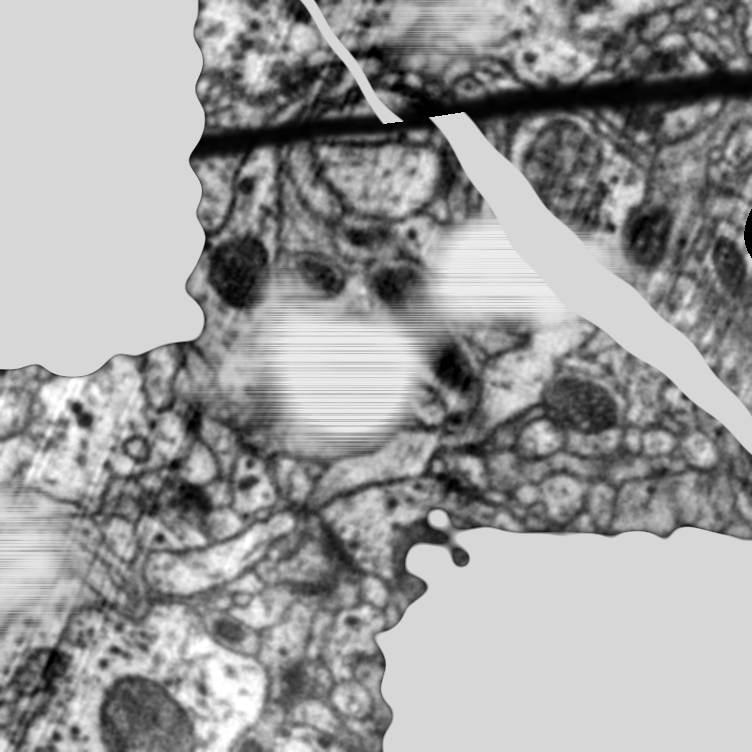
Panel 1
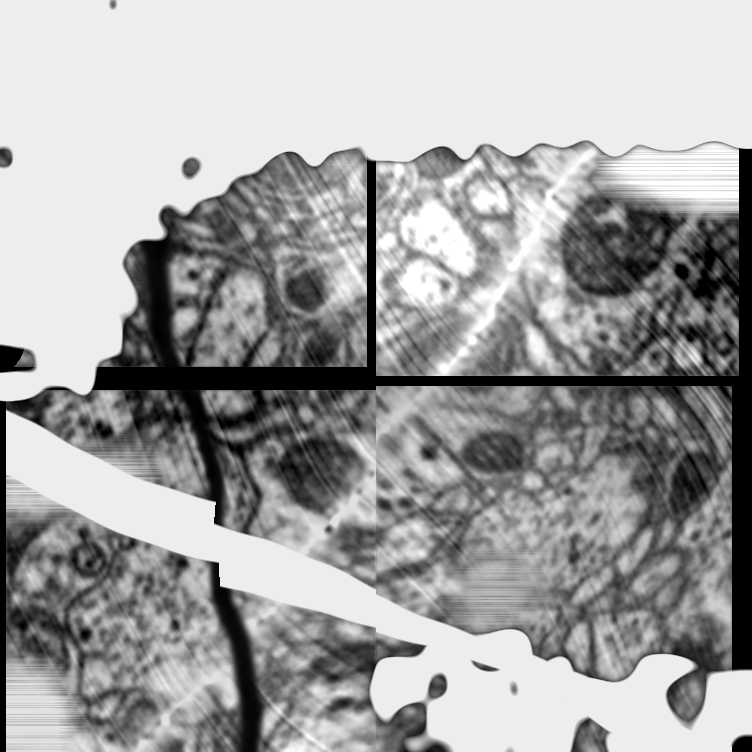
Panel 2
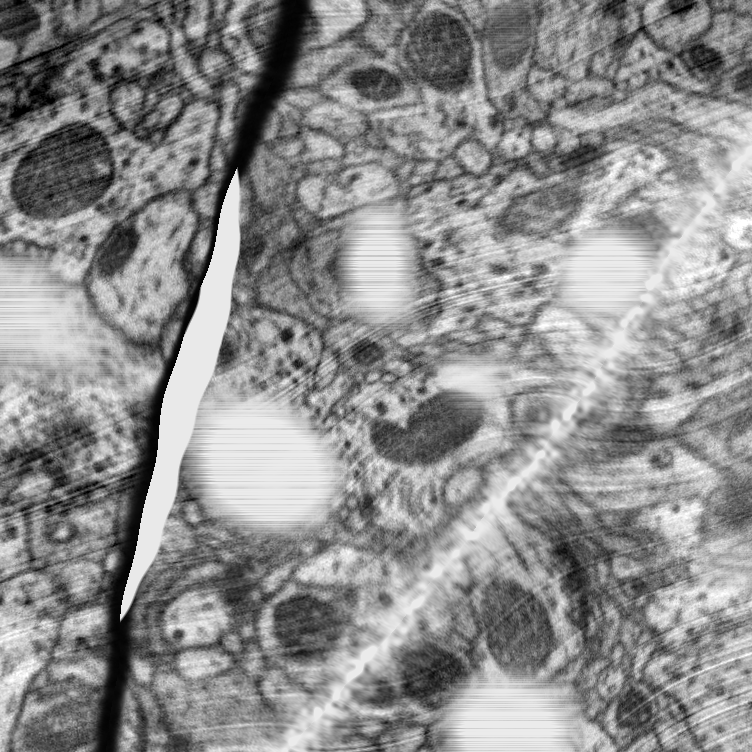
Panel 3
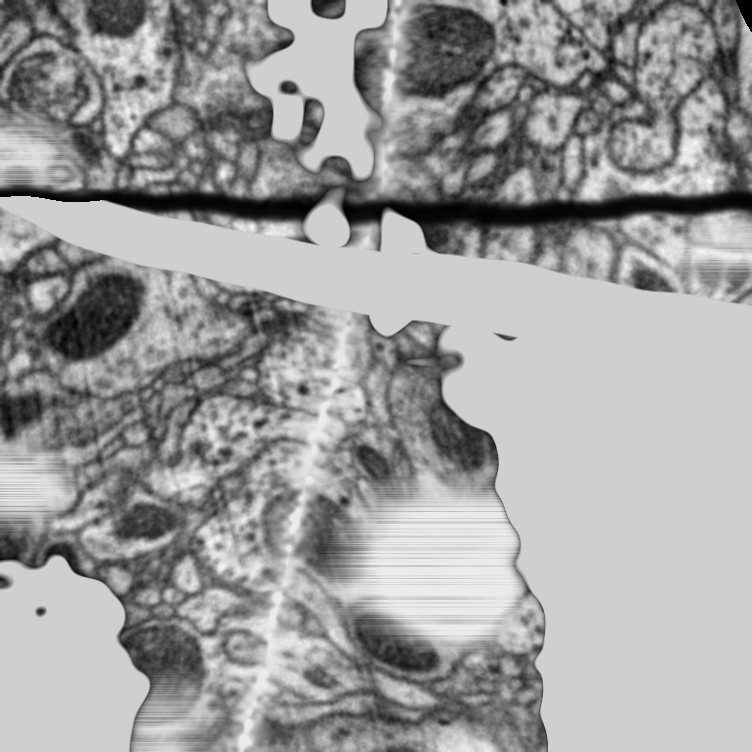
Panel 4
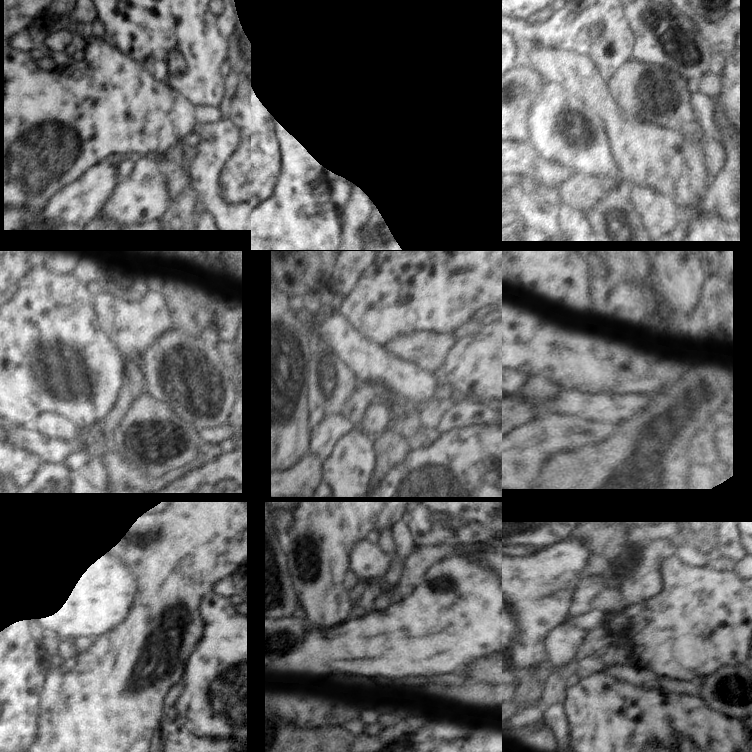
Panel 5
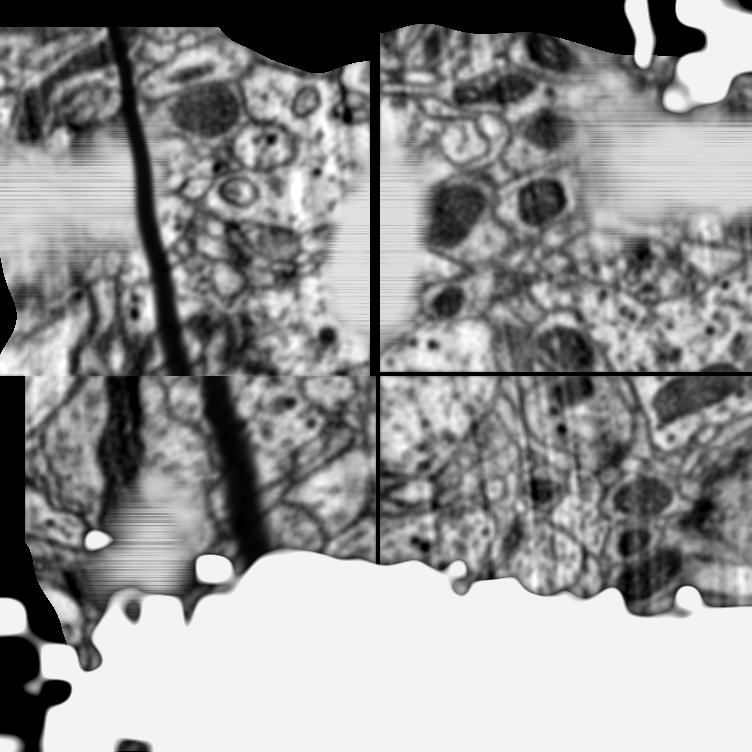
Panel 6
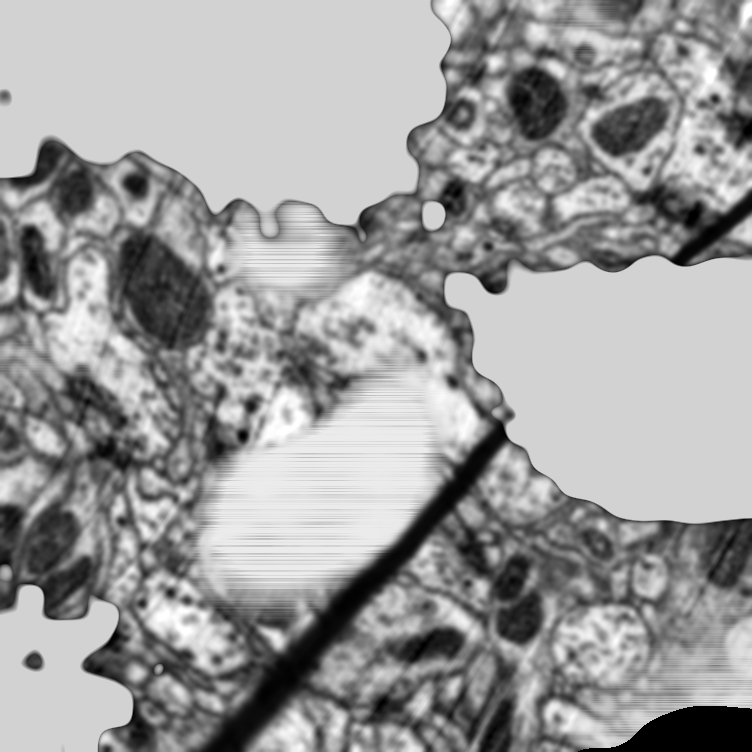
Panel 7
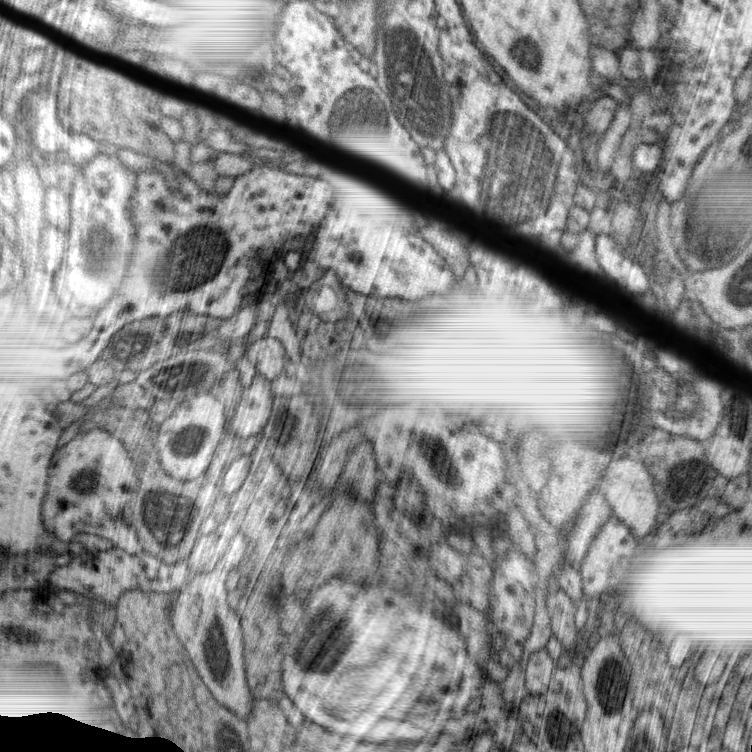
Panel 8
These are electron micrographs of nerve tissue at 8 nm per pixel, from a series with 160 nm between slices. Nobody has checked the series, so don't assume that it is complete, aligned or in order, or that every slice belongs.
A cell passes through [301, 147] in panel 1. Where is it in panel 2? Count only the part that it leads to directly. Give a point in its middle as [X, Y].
[264, 359]

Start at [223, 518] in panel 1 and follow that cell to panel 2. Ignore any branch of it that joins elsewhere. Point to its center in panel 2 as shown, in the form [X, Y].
[595, 436]

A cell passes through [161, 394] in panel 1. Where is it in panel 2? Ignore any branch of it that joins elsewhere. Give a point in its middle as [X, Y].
[409, 543]

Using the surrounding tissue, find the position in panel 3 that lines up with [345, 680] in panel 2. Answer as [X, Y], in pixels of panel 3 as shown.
[232, 558]

